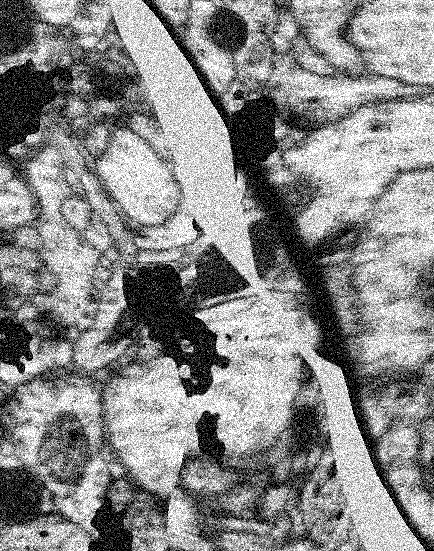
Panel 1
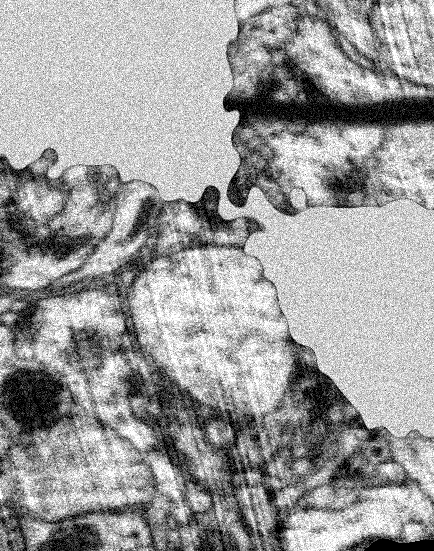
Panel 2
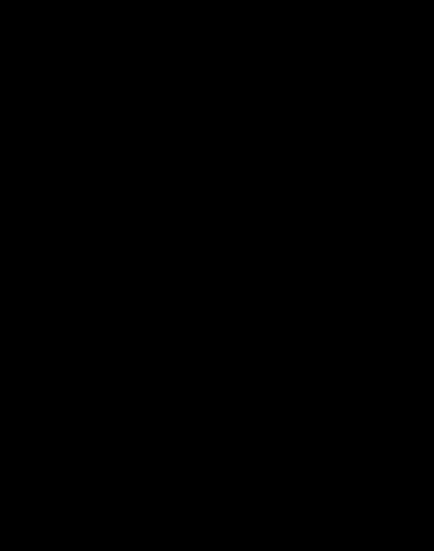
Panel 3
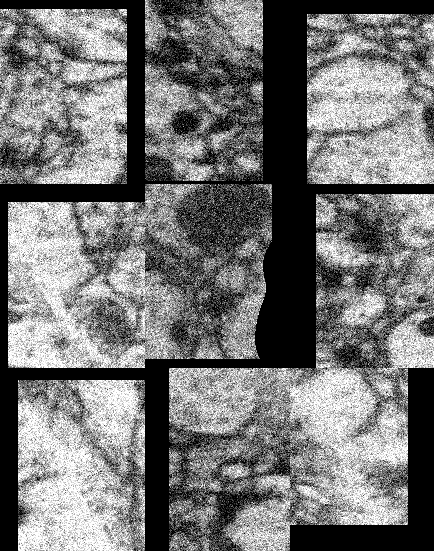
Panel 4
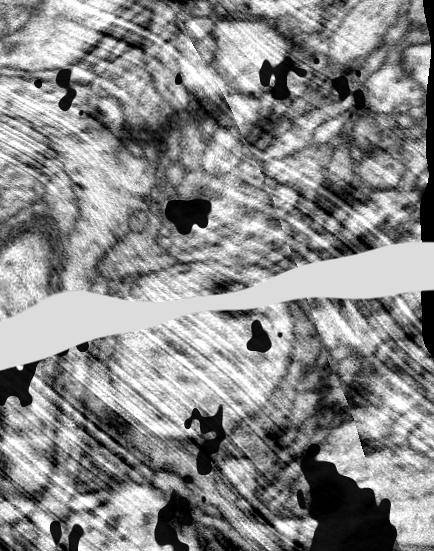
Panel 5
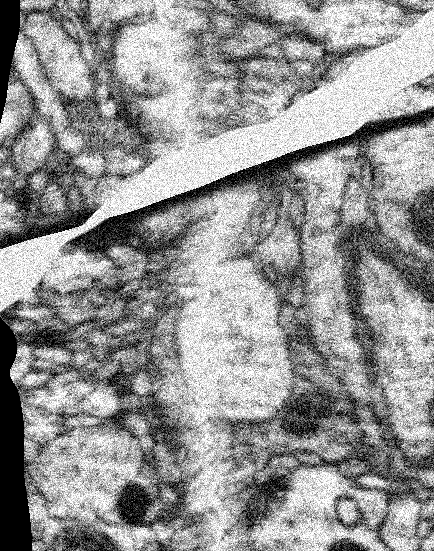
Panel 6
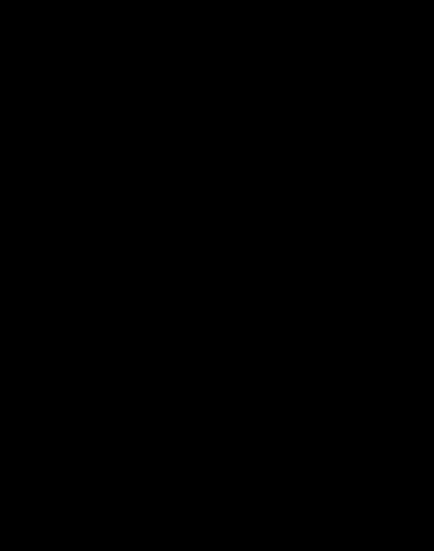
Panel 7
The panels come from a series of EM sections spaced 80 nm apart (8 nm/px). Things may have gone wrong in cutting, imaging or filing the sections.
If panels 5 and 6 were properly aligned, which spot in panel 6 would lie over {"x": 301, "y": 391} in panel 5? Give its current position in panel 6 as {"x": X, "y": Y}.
{"x": 160, "y": 388}

